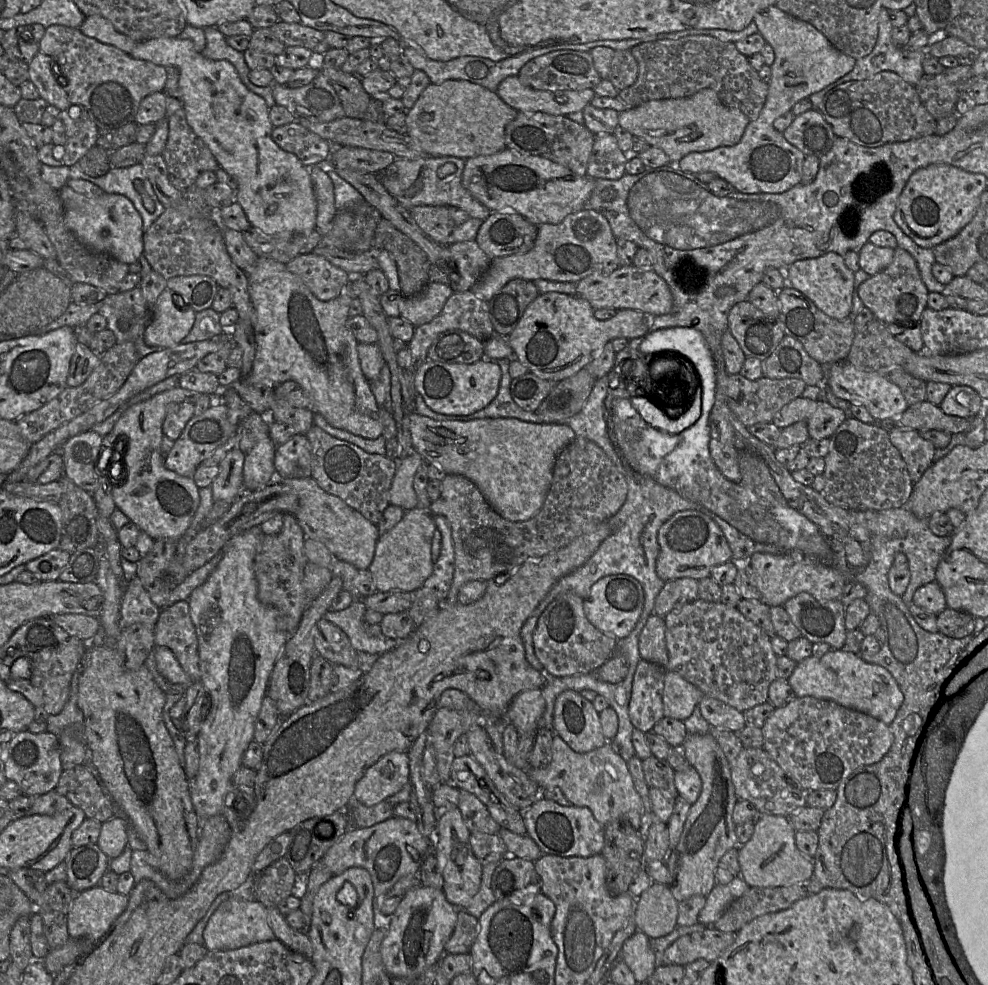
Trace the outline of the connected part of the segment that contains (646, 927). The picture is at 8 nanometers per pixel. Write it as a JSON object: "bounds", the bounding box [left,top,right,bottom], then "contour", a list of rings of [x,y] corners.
{"bounds":[635,882,679,938],"contour":[[[653,882],[636,899],[635,924],[638,931],[643,932],[649,938],[658,938],[674,931],[677,927],[679,901],[673,896],[669,884]]]}

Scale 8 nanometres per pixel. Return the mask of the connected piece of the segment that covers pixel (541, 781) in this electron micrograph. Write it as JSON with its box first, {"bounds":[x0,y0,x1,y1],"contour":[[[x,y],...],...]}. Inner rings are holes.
{"bounds":[525,731,644,829],"contour":[[[554,731],[549,764],[544,768],[529,766],[525,771],[541,790],[547,787],[560,788],[572,805],[589,808],[595,819],[604,826],[614,819],[625,818],[635,829],[641,827],[644,807],[634,787],[628,762],[614,751],[608,740],[602,747],[578,753]]]}

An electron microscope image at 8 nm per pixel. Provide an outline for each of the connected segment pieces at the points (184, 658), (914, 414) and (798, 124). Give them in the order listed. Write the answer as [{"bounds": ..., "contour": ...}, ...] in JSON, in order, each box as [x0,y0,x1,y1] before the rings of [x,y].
[{"bounds":[154,601,200,681],"contour":[[[178,601],[160,610],[154,636],[157,646],[171,649],[183,670],[200,681],[198,638],[188,601]]]},{"bounds":[890,400,971,435],"contour":[[[925,400],[910,405],[890,425],[912,428],[916,431],[939,430],[952,435],[966,433],[971,427],[971,419],[947,415],[938,406]]]},{"bounds":[783,109,837,157],"contour":[[[817,109],[808,110],[796,116],[783,135],[805,156],[818,157],[826,154],[837,138],[832,126]]]}]

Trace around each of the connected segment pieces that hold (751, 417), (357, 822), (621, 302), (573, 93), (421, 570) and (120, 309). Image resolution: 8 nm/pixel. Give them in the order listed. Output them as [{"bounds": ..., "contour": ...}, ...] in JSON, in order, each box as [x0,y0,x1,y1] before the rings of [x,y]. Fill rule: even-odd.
[{"bounds":[726,374,806,427],"contour":[[[732,374],[728,377],[726,399],[729,408],[747,427],[756,423],[769,423],[775,415],[789,402],[801,397],[806,383],[797,378],[771,379],[761,377],[749,380],[742,374]]]},{"bounds":[344,784,410,830],"contour":[[[407,784],[396,794],[373,806],[366,806],[355,797],[351,798],[344,812],[347,816],[347,830],[368,828],[394,816],[394,807],[401,802],[409,802],[410,786]]]},{"bounds":[576,265,674,316],"contour":[[[634,265],[619,266],[609,275],[591,274],[576,283],[576,290],[576,296],[589,301],[594,309],[634,309],[651,316],[659,316],[671,313],[674,307],[673,295],[668,283],[652,269],[640,269]]]},{"bounds":[497,75,596,116],"contour":[[[518,75],[505,78],[499,84],[497,94],[508,106],[518,112],[543,112],[555,116],[582,112],[596,96],[594,89],[537,90],[524,85]]]},{"bounds":[369,508,435,592],"contour":[[[424,508],[405,511],[403,518],[377,541],[375,554],[369,571],[372,573],[378,591],[400,590],[413,592],[424,586],[433,572],[431,542],[435,522],[432,513]]]},{"bounds":[98,287,162,358],"contour":[[[135,287],[107,295],[98,311],[106,319],[106,329],[112,331],[117,342],[132,342],[140,358],[162,349],[150,347],[145,342],[144,330],[150,321],[149,307],[141,289]]]}]

